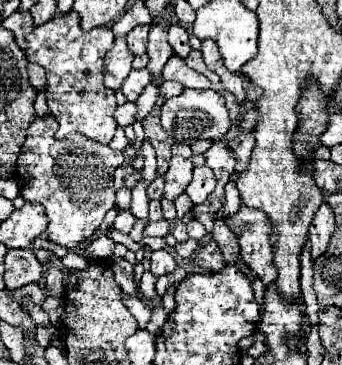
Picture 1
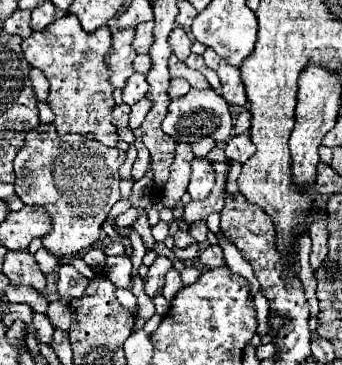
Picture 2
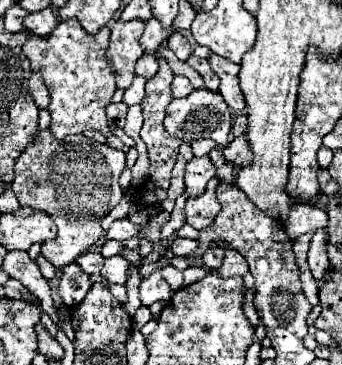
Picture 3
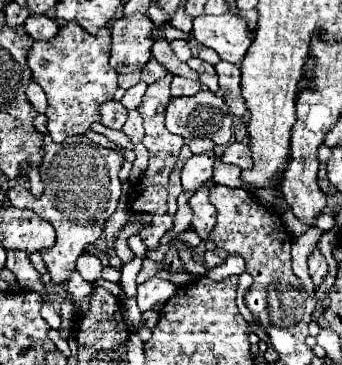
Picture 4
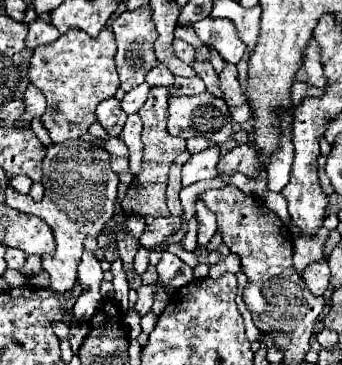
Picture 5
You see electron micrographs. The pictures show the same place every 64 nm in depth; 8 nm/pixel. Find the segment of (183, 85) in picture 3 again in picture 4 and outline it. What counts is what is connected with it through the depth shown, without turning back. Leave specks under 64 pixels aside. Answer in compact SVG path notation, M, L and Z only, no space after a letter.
M174 76L172 80L172 96L194 96L200 90L204 90L204 86L198 80L188 80L182 76Z

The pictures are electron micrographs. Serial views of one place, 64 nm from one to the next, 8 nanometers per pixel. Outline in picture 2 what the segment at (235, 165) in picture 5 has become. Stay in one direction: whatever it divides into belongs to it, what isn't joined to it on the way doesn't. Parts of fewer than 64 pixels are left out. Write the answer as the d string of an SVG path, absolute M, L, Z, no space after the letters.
M247 134L235 135L234 138L230 138L224 146L224 152L226 152L226 158L228 160L236 160L240 164L244 164L250 156L256 151L256 147L250 140L250 136Z

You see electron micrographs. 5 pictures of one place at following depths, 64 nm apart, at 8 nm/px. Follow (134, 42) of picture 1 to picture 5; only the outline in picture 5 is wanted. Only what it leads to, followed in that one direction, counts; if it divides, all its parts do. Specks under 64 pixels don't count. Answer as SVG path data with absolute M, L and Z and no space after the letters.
M178 26L174 34L176 34L176 38L184 38L184 40L186 40L188 44L192 44L194 48L208 48L202 40L198 40L194 28L182 28L182 26Z

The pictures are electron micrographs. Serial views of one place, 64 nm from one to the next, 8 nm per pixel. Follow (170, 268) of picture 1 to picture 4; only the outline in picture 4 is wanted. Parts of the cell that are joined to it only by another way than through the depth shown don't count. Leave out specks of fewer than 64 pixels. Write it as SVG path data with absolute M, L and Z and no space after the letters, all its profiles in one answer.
M152 276L150 280L146 280L144 284L138 286L136 304L138 304L140 312L146 312L156 302L166 302L168 298L172 298L174 292L176 292L176 286L174 284L170 284L168 280L162 280L158 276Z

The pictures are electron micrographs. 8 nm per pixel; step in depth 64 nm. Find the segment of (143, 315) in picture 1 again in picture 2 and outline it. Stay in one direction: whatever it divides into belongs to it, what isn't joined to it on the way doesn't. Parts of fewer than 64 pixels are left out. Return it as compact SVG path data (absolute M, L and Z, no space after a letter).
M117 288L115 294L120 304L130 310L132 314L136 315L138 311L138 302L132 292L127 289Z

